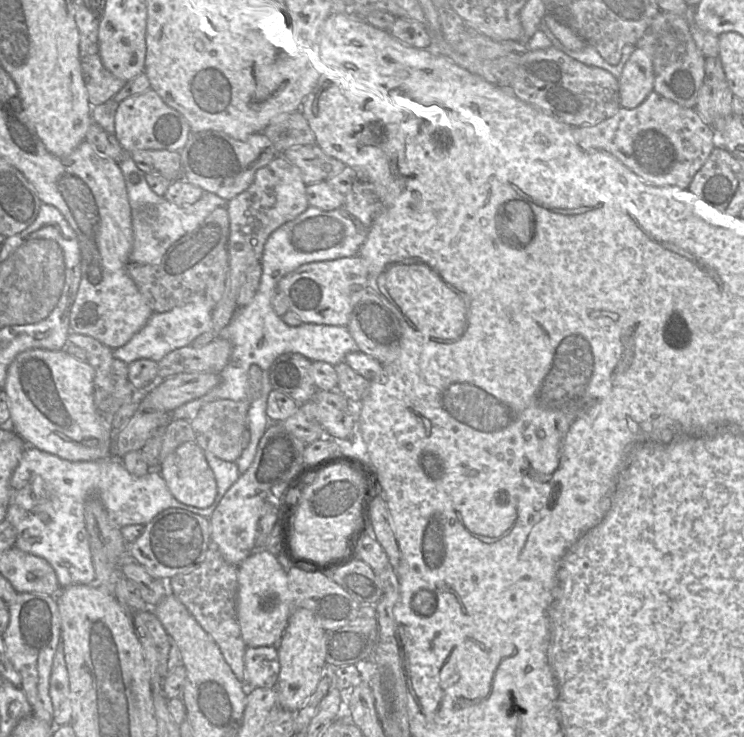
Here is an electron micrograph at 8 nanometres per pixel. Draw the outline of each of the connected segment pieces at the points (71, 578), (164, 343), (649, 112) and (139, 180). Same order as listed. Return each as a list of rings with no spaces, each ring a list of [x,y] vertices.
[[[27,447],[9,481],[6,519],[16,531],[15,547],[46,560],[54,569],[62,588],[74,584],[93,585],[96,575],[85,524],[85,505],[89,497],[96,494],[119,527],[146,525],[169,508],[186,509],[209,519],[221,498],[239,478],[240,472],[235,462],[216,458],[209,451],[205,454],[217,482],[217,496],[212,506],[197,508],[179,502],[157,469],[143,476],[135,476],[122,465],[122,458],[69,461],[35,447]]]
[[[194,296],[169,311],[153,313],[147,323],[125,345],[113,350],[113,357],[127,364],[139,359],[160,361],[168,353],[191,345],[198,336],[212,329],[212,311],[216,304],[206,296]]]
[[[655,92],[634,109],[620,108],[612,117],[594,125],[572,128],[576,144],[586,152],[606,152],[618,159],[640,180],[655,187],[688,187],[716,147],[721,147],[715,129],[704,122],[694,108],[685,108]]]
[[[130,153],[119,162],[119,167],[125,179],[131,207],[133,246],[129,256],[130,262],[158,264],[174,243],[197,228],[215,209],[225,207],[226,201],[211,192],[204,192],[198,201],[188,206],[169,202],[150,188],[146,173],[138,168]]]

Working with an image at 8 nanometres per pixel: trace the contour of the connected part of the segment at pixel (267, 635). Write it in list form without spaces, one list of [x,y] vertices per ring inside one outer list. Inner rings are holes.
[[[262,551],[251,554],[237,566],[237,581],[237,617],[243,641],[247,647],[274,646],[280,641],[292,613],[292,594],[288,588],[287,572],[276,555]]]

